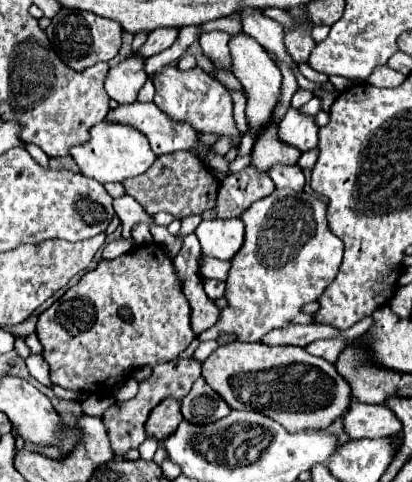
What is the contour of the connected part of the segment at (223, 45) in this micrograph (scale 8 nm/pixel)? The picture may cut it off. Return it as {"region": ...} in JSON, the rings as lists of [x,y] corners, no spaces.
{"region":[[[212,31],[212,33],[200,35],[202,53],[212,61],[214,67],[230,71],[232,69],[232,59],[230,59],[228,43],[230,43],[230,35],[224,33],[224,31]]]}

